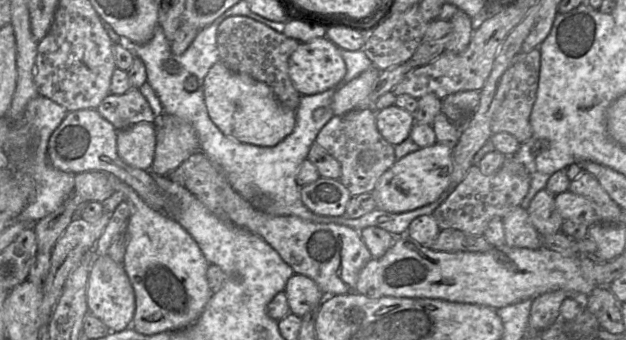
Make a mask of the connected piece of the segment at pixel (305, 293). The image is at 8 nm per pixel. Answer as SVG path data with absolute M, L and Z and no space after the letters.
M296 273L288 280L285 292L290 313L302 318L313 307L320 305L326 297L315 281L305 275Z

